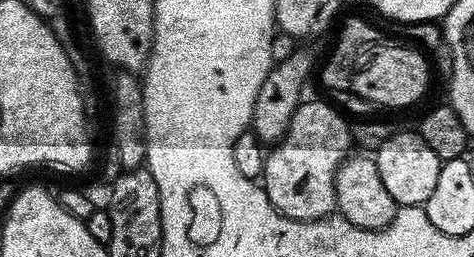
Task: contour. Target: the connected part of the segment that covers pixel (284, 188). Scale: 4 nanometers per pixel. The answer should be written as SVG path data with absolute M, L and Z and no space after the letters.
M305 99L294 110L290 126L279 144L264 157L262 187L270 202L284 216L295 220L322 220L337 211L336 172L353 151L352 128L344 121L344 116L332 104L324 100Z

